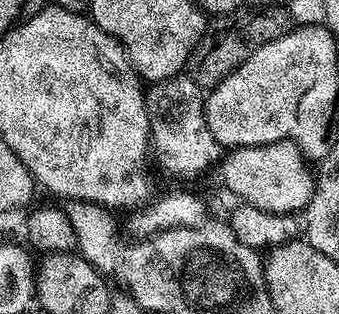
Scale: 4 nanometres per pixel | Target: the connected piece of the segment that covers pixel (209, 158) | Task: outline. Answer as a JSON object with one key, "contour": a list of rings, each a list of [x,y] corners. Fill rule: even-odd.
{"contour":[[[191,77],[164,79],[147,88],[150,147],[168,171],[178,175],[196,175],[221,158],[220,142],[210,133],[208,119],[204,116],[206,95]]]}

